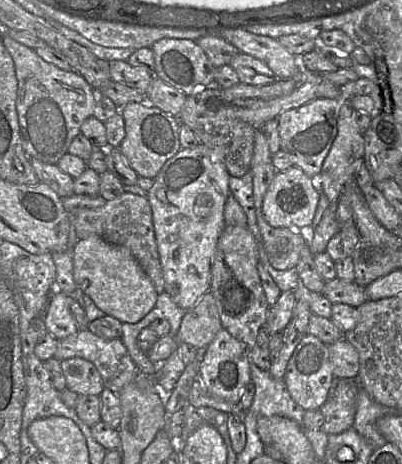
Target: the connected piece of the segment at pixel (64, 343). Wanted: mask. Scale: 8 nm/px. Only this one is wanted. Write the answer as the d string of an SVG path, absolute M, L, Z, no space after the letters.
M87 329L77 330L75 334L60 339L54 356L60 361L81 357L92 362L101 375L103 386L116 394L134 380L138 371L121 339L104 339Z

